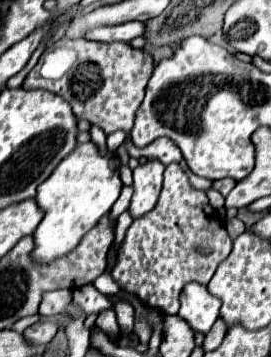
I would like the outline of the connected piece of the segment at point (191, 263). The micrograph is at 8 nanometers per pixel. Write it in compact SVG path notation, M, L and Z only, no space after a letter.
M169 164L155 208L129 226L125 240L117 250L117 264L111 276L145 306L159 308L163 314L177 314L181 288L191 280L207 284L219 262L229 254L231 238L211 208L207 194L189 184L189 178L179 164Z

